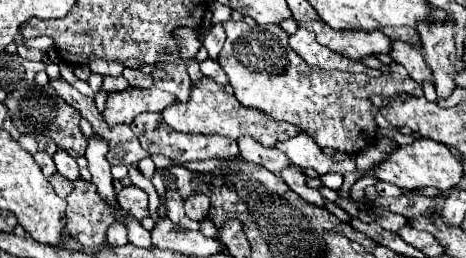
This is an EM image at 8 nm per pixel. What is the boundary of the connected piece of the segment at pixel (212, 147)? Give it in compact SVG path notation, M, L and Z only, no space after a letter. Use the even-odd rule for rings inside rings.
M144 112L140 116L136 116L136 120L132 122L132 132L138 136L140 144L144 144L144 148L150 154L162 154L174 162L190 162L190 160L208 160L208 158L234 158L238 156L238 144L232 138L224 138L224 136L202 136L202 134L180 134L174 128L170 128L168 124L164 124L160 114L150 114Z

